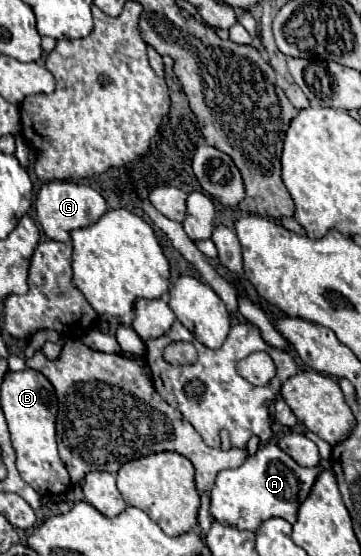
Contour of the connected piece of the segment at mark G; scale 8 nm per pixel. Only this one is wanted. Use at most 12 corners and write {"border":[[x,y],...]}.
{"border":[[77,182],[41,186],[35,212],[51,240],[95,224],[107,210]]}

